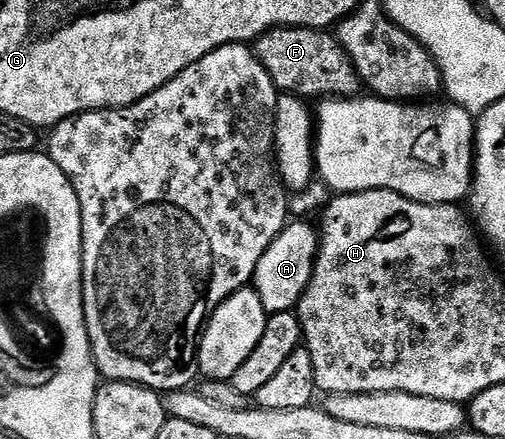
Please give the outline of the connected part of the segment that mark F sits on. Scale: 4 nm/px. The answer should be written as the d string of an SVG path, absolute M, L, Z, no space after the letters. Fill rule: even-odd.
M275 27L266 31L254 40L253 50L256 57L265 65L265 69L275 82L280 92L288 95L298 95L304 101L322 100L324 97L337 99L354 99L364 90L365 84L355 68L355 61L351 59L342 43L330 30L317 27Z

